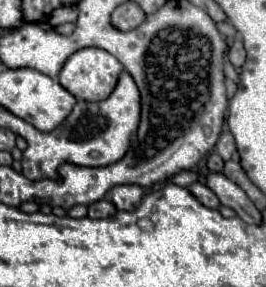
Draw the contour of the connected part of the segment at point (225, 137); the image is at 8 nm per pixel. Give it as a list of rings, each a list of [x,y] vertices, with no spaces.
[[[222,132],[218,142],[216,142],[216,152],[222,156],[222,160],[228,160],[236,150],[236,144],[234,144],[234,138],[230,132]]]

